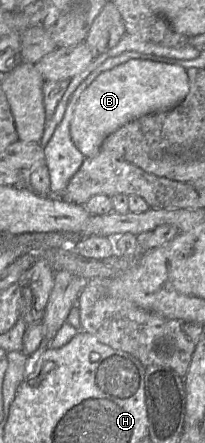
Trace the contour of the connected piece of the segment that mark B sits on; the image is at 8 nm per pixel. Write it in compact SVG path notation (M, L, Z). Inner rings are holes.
M133 58L101 73L81 94L71 121L72 141L85 158L94 157L104 140L118 128L140 117L173 109L186 98L188 92L189 79L186 69L182 66Z

